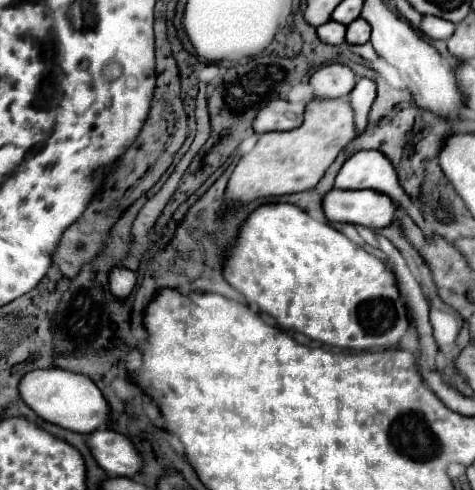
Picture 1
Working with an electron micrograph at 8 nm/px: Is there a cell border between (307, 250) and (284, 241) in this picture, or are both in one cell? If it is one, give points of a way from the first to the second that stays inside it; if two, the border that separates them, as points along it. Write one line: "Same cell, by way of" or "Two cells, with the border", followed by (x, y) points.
Same cell, by way of (295, 246)

